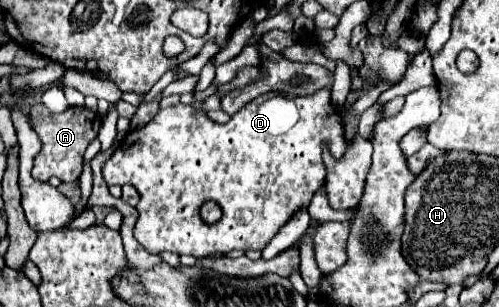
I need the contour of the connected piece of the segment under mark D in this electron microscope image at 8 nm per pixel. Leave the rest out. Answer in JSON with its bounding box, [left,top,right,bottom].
[102,88,346,258]

